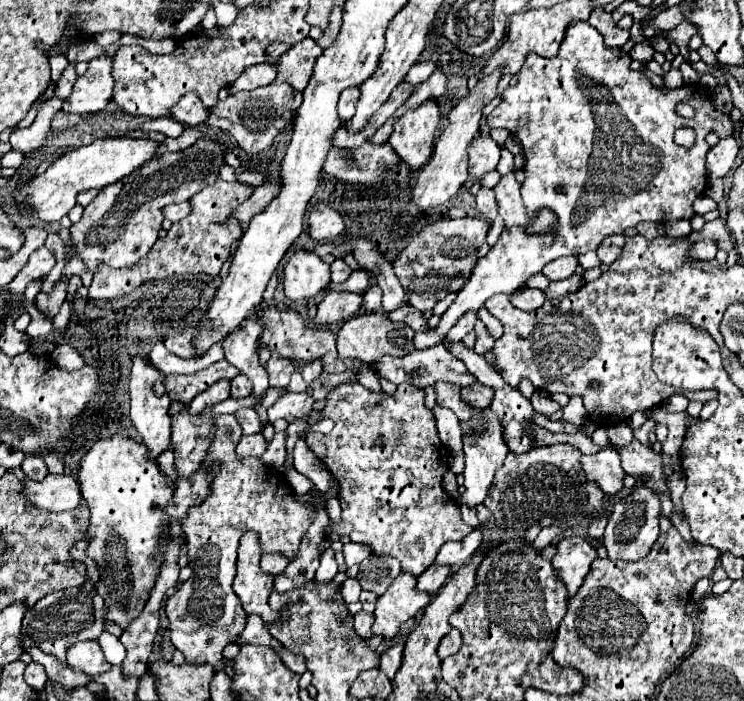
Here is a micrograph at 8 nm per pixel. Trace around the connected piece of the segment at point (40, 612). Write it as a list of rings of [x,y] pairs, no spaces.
[[[81,585],[73,589],[63,589],[57,593],[49,593],[41,601],[37,601],[25,615],[21,627],[23,647],[39,647],[41,651],[55,655],[63,661],[65,651],[77,641],[97,639],[105,627],[107,607],[103,597],[91,585]]]

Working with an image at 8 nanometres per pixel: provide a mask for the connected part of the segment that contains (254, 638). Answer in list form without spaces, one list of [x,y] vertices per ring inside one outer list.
[[[247,615],[247,623],[245,623],[245,629],[243,629],[243,639],[241,639],[241,635],[235,639],[235,643],[237,645],[245,645],[245,643],[255,643],[255,645],[267,645],[267,647],[271,647],[271,649],[275,649],[275,651],[279,651],[281,649],[281,645],[279,645],[279,641],[275,641],[273,637],[271,637],[271,633],[267,631],[267,627],[265,627],[265,623],[257,617],[257,615]]]

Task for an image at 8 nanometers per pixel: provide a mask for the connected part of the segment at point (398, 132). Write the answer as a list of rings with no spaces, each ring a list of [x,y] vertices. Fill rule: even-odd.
[[[425,101],[419,109],[405,113],[389,137],[389,145],[411,171],[421,169],[433,155],[435,129],[439,125],[439,107]]]

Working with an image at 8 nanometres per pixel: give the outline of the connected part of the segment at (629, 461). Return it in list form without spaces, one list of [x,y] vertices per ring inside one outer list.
[[[633,439],[629,445],[623,445],[623,447],[617,447],[617,445],[611,445],[611,447],[615,447],[619,451],[621,463],[629,475],[639,475],[639,473],[651,475],[649,487],[669,491],[667,483],[665,483],[667,477],[661,469],[663,467],[661,453],[655,453],[651,447],[639,443],[637,439]]]

